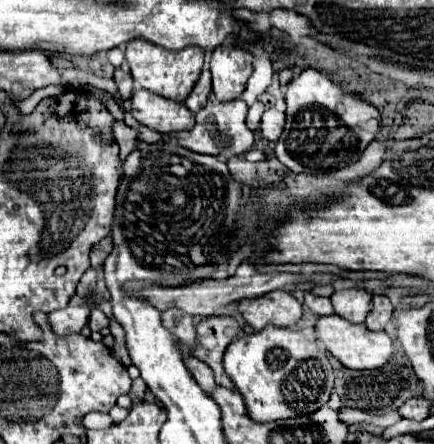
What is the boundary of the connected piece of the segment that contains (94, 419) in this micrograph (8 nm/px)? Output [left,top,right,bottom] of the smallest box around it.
[84,412,114,428]

